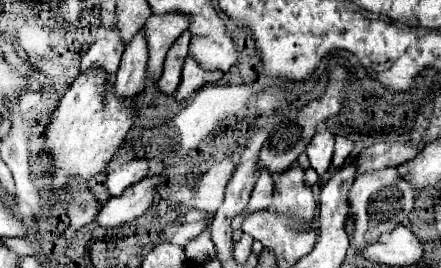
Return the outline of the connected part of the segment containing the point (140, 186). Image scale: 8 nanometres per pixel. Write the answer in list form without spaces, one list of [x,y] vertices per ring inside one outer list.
[[[148,176],[144,180],[140,180],[138,184],[126,188],[122,192],[122,196],[110,198],[100,214],[96,216],[96,222],[102,228],[118,228],[124,226],[136,218],[140,218],[152,204],[152,196],[154,196],[154,188],[156,184],[162,180],[162,176]]]

